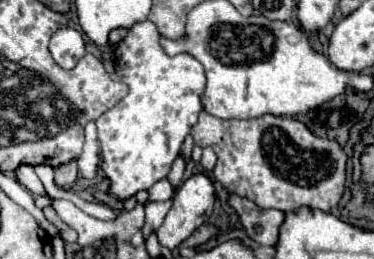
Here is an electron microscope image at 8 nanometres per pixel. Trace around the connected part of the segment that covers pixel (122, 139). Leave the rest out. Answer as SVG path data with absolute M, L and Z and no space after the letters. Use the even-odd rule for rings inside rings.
M141 21L129 29L123 43L115 49L121 59L115 73L127 83L129 93L95 121L101 147L99 167L111 183L111 193L121 201L169 175L183 139L203 109L199 99L205 85L203 65L187 53L167 57L159 47L159 37L151 21Z

